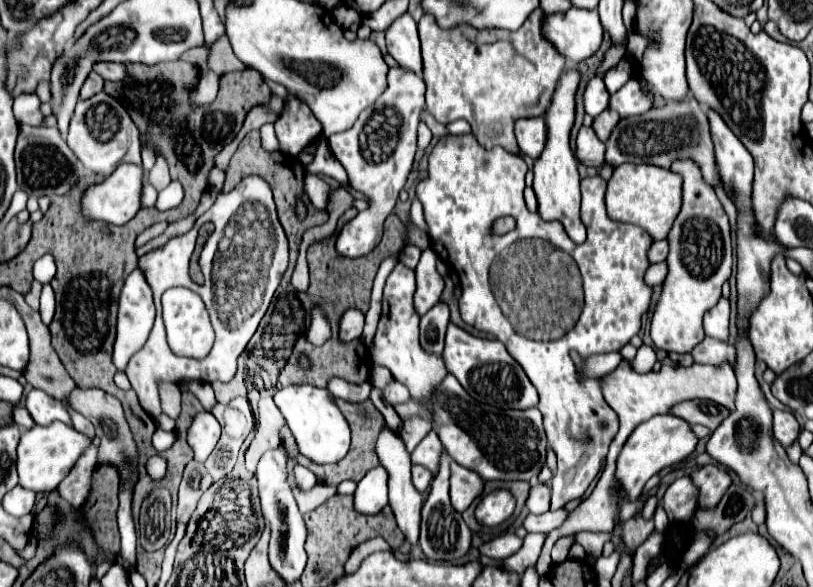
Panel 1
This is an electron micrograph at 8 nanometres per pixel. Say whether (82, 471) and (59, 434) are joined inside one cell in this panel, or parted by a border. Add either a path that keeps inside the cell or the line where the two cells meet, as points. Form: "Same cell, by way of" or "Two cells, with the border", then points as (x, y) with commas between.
Two cells, with the border (56, 490), (56, 487), (66, 478), (66, 475), (70, 473), (72, 467), (76, 464), (76, 461), (79, 460), (80, 455), (92, 443)

